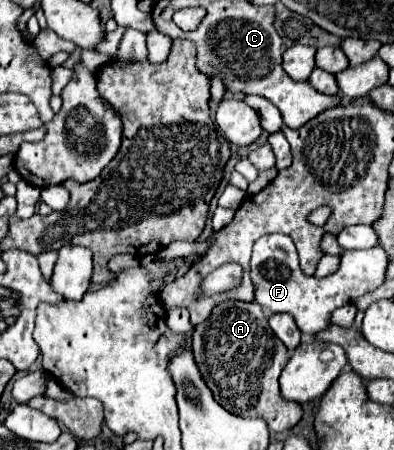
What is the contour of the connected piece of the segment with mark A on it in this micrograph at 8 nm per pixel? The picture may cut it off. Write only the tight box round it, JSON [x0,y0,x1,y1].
[191,299,303,433]

